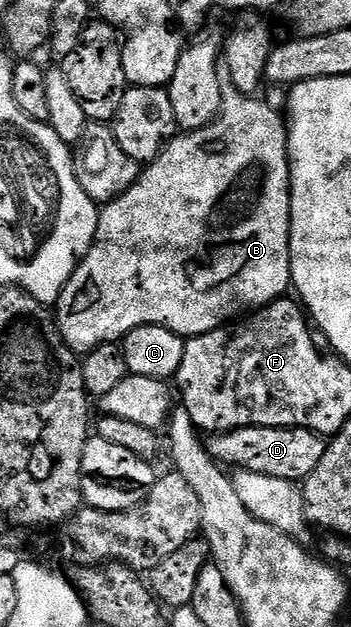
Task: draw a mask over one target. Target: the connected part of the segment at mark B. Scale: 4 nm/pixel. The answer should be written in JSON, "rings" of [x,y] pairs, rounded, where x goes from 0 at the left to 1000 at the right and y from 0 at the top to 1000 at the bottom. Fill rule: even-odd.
{"rings":[[[635,96],[621,102],[621,121],[632,140],[627,183],[587,204],[504,212],[501,219],[470,233],[467,241],[436,258],[407,266],[399,285],[345,316],[305,324],[285,335],[268,383],[256,388],[245,408],[222,421],[211,440],[199,440],[188,459],[177,459],[177,472],[160,478],[154,490],[160,520],[171,525],[182,547],[202,558],[248,561],[279,555],[296,545],[339,547],[373,526],[396,520],[459,520],[484,523],[484,530],[510,533],[527,541],[561,539],[570,533],[630,525],[652,512],[650,506],[661,506],[661,510],[681,509],[823,467],[821,463],[832,456],[826,408],[832,292],[821,289],[821,203],[803,182],[798,188],[795,179],[781,171],[738,163],[738,155],[692,150],[678,147],[678,140],[667,140],[655,128],[655,108],[644,108]]]}

